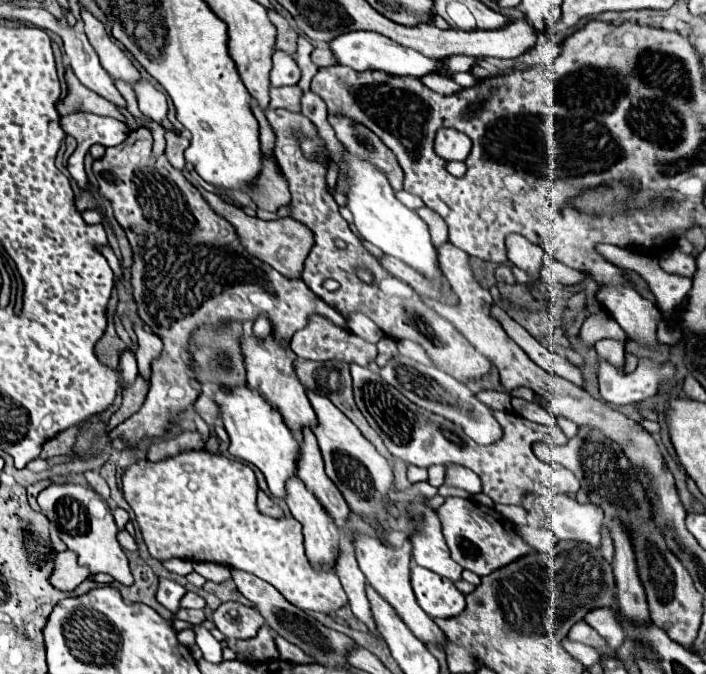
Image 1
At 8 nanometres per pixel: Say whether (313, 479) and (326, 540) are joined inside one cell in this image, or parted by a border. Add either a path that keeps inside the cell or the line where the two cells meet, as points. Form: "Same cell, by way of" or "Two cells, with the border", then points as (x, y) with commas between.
Two cells, with the border (295, 476), (301, 478), (304, 485), (314, 493), (318, 501), (324, 506), (324, 509), (328, 511), (331, 518), (339, 524)

